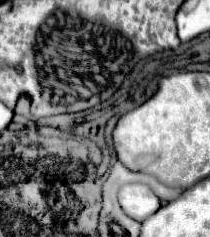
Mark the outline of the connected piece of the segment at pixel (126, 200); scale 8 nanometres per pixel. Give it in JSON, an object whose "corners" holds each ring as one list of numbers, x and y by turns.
{"corners":[[130,183,120,189,120,203,124,213,136,221,144,221,152,213,156,213,162,207,162,201,154,195,154,191,148,185]]}

